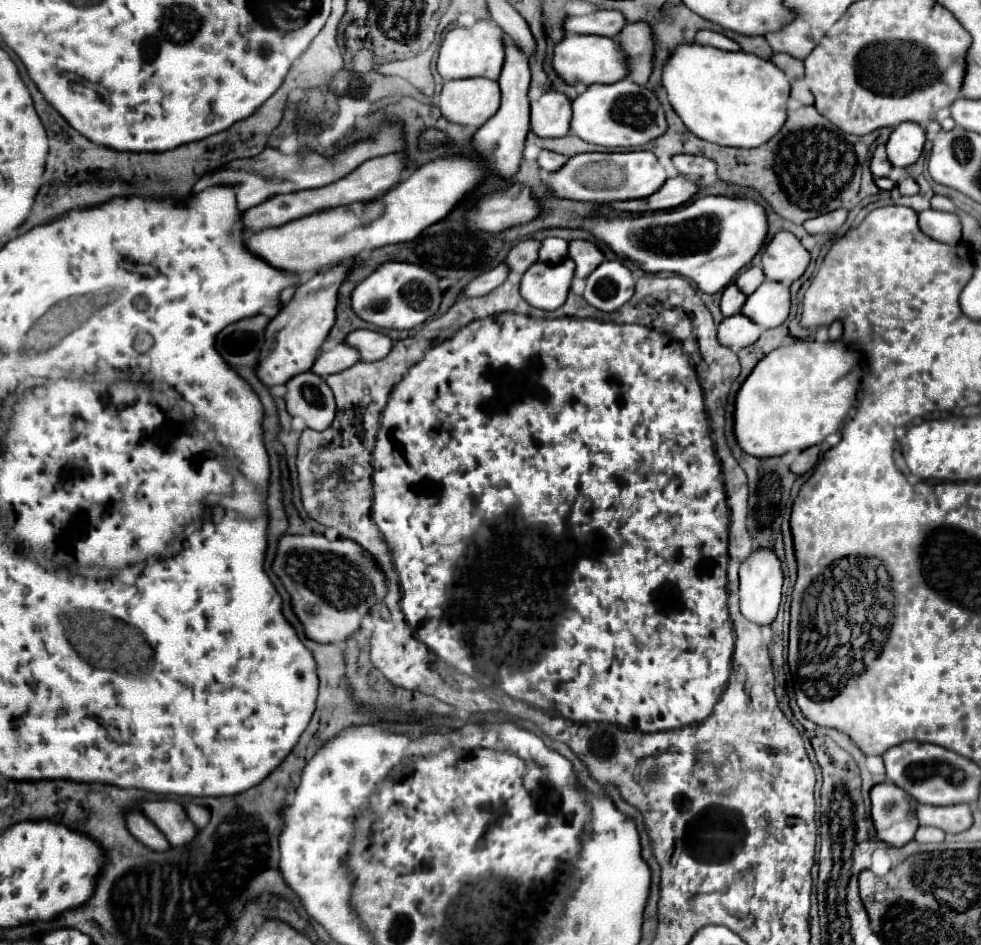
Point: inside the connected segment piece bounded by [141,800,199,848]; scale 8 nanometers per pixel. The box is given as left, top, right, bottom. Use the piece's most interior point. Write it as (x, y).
(170, 818)

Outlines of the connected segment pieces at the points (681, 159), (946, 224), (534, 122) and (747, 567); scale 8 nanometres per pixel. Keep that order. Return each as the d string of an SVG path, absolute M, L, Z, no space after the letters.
M677 154L673 156L673 166L679 170L679 174L695 174L695 176L713 176L715 174L715 162L705 156L689 156L689 154Z
M925 210L919 214L919 226L927 236L931 236L939 242L953 245L961 240L962 225L957 216L953 216L953 214Z
M545 92L539 100L530 103L530 131L541 138L557 138L569 134L571 128L571 100L561 92Z
M755 548L739 566L739 598L741 598L741 614L757 624L771 624L777 616L783 588L783 564L773 548Z

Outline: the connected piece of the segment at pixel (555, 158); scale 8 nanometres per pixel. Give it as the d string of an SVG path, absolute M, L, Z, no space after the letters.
M539 150L539 154L537 154L537 164L545 172L559 170L559 166L565 164L565 160L567 160L565 156L561 156L557 152L551 152L551 150Z

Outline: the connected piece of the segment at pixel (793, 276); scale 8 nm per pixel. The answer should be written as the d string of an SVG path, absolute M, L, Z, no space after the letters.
M779 232L763 250L763 270L769 280L793 284L801 278L811 262L809 252L791 232Z

